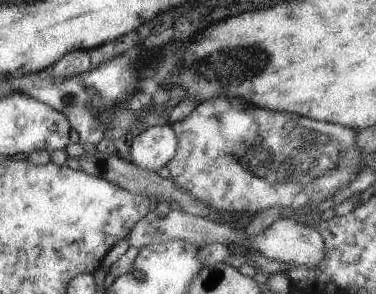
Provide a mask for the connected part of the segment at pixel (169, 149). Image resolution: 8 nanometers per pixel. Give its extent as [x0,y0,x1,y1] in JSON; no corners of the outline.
[126,123,176,172]

